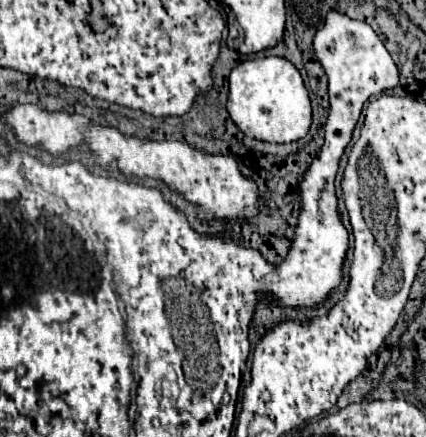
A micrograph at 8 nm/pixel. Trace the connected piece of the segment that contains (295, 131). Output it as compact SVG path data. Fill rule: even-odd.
M257 57L237 63L229 75L227 111L233 123L251 139L293 143L311 127L311 99L299 69L285 57Z

